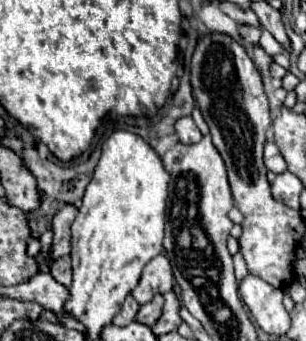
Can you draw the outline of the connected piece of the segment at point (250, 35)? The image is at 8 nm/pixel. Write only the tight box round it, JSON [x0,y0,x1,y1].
[237,24,261,42]

